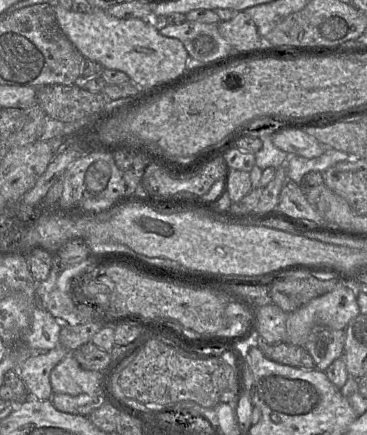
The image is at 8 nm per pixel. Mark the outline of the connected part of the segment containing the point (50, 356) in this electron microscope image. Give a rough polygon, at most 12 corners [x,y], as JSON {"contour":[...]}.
{"contour":[[57,345],[31,356],[20,377],[31,398],[51,400],[50,373],[70,353]]}

